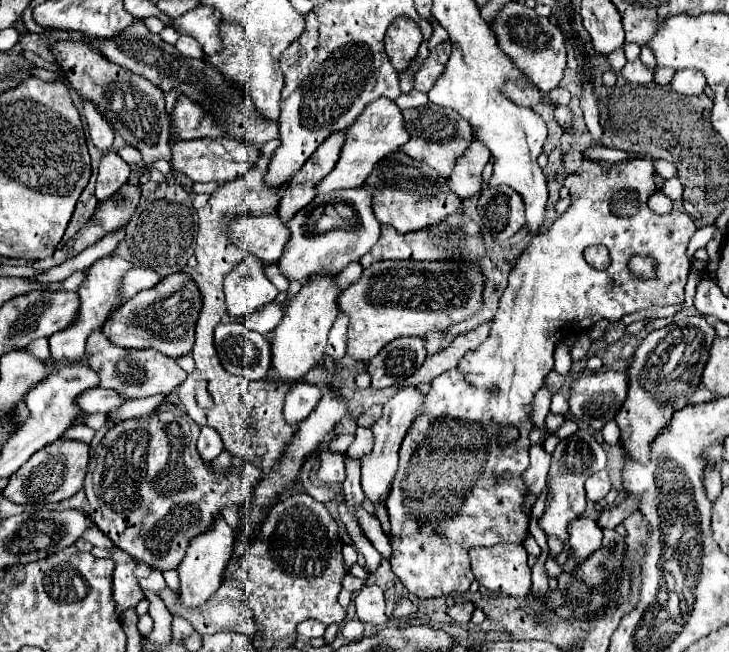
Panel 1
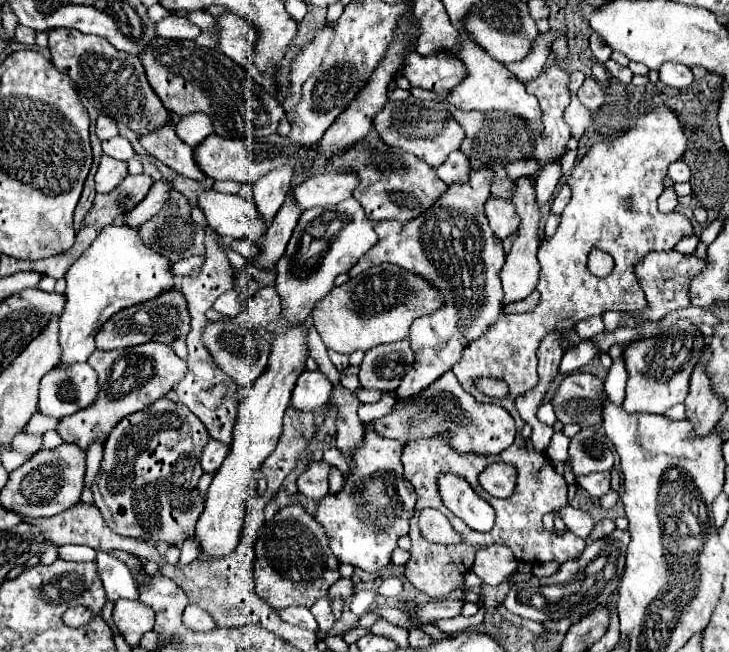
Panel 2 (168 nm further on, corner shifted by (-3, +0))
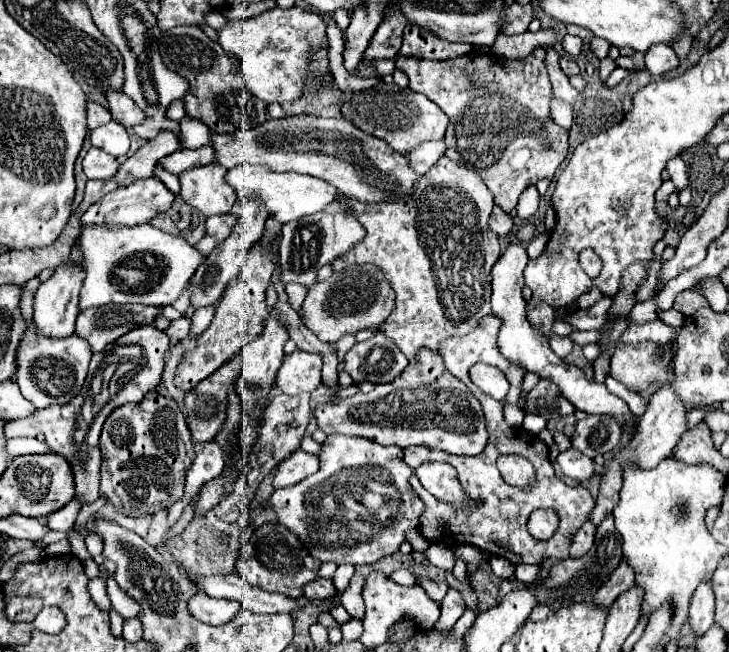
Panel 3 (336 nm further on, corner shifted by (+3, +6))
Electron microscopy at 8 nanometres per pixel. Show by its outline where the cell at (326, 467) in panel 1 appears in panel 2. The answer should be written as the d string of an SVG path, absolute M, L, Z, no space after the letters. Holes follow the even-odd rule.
M326 461L310 463L308 469L298 477L300 493L304 493L312 499L326 497L326 493L328 493L328 475L330 475L330 465Z

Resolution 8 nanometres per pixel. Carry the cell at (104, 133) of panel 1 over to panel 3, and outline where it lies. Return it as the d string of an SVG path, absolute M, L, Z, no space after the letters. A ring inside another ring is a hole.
M94 101L86 103L86 117L88 117L88 127L90 129L96 129L96 127L100 127L100 125L104 125L112 119L108 109L102 107L100 103L94 103Z

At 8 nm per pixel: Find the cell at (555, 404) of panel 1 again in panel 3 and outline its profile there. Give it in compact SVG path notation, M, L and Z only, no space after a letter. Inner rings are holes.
M526 415L522 427L524 427L526 431L530 431L532 435L538 435L538 433L546 427L546 419L542 419L542 417L538 417L538 415Z

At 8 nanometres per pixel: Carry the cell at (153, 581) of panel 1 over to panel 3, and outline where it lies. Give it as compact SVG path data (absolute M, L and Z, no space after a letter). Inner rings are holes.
M208 441L208 443L204 443L204 445L198 449L198 455L196 455L192 467L190 467L188 473L186 473L184 495L182 495L182 499L178 499L178 501L170 507L168 519L170 519L170 521L176 521L176 519L182 515L184 507L198 497L198 491L202 489L202 485L222 473L222 467L224 467L224 453L222 453L222 447L218 445L218 441Z

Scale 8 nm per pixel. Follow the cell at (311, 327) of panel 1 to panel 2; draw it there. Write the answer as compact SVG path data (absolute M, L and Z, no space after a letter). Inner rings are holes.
M304 323L292 325L292 329L284 329L284 333L276 333L276 341L272 341L272 353L266 371L244 393L238 405L238 417L234 425L234 441L230 445L230 453L214 475L212 487L206 493L204 513L200 515L194 533L202 551L200 561L228 555L240 541L242 523L244 523L246 487L252 479L252 473L264 463L264 459L272 453L272 449L278 443L278 437L282 433L282 415L290 403L290 393L300 373L306 371L306 359L310 357L306 339L308 339L308 327Z

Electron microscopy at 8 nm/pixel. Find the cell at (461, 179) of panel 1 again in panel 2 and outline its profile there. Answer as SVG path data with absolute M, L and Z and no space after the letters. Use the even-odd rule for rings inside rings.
M454 151L448 155L446 163L442 163L436 169L436 175L446 183L446 185L464 185L464 181L468 181L468 175L472 173L472 167L468 165L468 157L464 157L464 153Z

